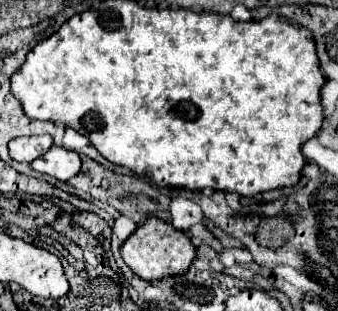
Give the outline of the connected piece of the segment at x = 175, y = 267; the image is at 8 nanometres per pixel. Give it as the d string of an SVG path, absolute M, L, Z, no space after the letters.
M149 216L141 226L137 226L137 230L121 244L121 256L125 260L125 264L143 280L155 280L155 278L163 278L163 276L175 276L175 274L183 274L187 272L187 268L191 266L193 258L197 256L195 246L191 244L189 236L185 236L183 232L175 230L171 224Z

